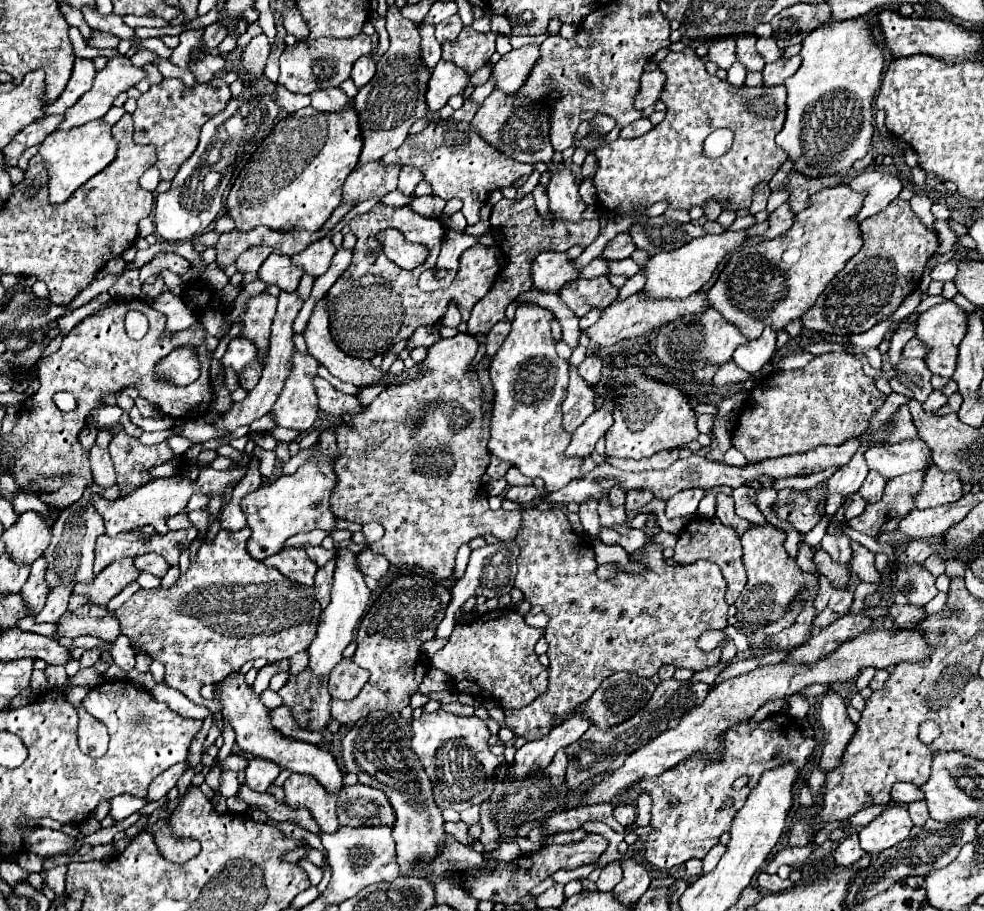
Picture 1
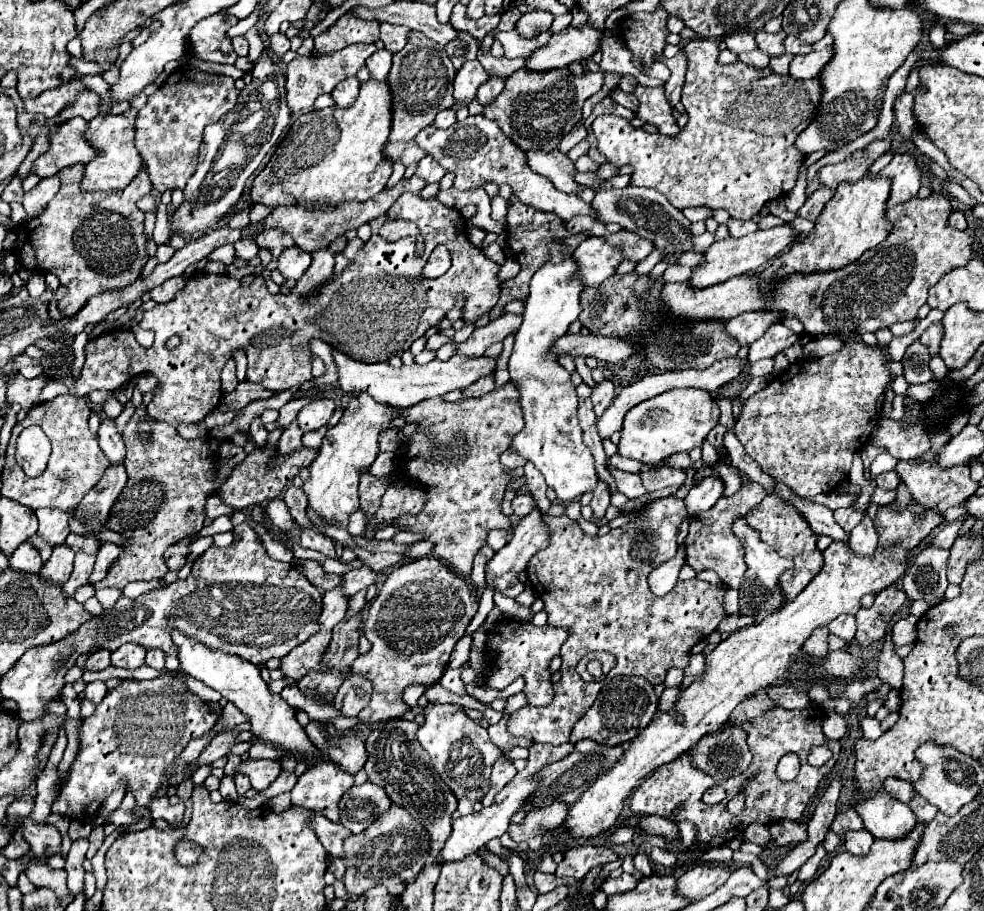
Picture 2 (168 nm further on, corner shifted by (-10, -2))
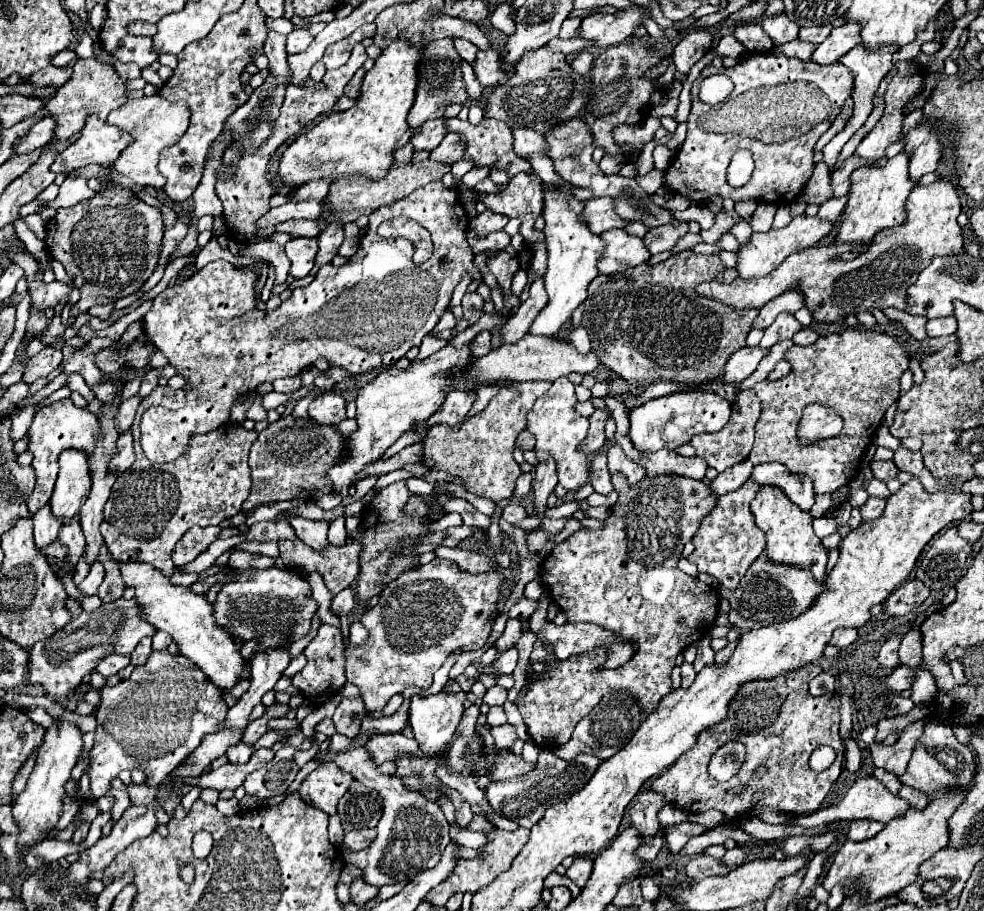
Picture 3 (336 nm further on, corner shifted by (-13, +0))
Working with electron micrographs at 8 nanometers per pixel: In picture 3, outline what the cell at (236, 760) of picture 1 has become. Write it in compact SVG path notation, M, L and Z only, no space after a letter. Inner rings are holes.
M238 743L226 751L226 757L230 763L246 763L252 755L252 747L246 743Z

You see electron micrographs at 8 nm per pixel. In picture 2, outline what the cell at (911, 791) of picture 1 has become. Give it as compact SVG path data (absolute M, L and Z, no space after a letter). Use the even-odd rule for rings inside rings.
M885 779L885 783L883 783L883 789L891 795L891 797L895 797L895 799L899 799L899 801L903 801L903 803L907 803L911 797L913 797L913 787L911 787L911 783L907 783L907 781L903 781L903 779Z

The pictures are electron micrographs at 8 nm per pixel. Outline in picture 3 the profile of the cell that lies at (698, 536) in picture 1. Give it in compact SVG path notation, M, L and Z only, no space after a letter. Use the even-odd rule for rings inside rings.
M748 479L740 489L718 497L714 509L702 519L698 531L692 537L694 553L688 559L698 567L698 571L716 577L720 585L730 591L736 589L746 569L752 565L752 561L756 561L766 545L764 533L754 525L754 517L750 513L750 501L756 497L758 491L760 485Z

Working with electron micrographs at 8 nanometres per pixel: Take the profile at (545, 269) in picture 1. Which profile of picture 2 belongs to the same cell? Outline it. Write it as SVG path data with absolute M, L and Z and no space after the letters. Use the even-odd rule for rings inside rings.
M587 237L575 249L573 257L579 265L579 275L583 277L585 287L597 287L617 271L623 261L623 251L607 243L603 237Z

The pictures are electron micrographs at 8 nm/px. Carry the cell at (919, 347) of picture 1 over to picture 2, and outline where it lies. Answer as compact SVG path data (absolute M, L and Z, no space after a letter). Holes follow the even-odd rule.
M933 323L933 325L929 325L929 327L925 329L925 333L921 335L919 341L929 347L931 355L937 355L937 353L939 353L939 343L941 343L941 339L943 339L943 325L941 325L941 323Z

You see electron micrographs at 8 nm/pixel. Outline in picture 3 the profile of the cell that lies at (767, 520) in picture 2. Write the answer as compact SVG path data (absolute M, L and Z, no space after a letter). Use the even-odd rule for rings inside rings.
M762 487L758 495L754 497L750 511L754 515L756 525L766 533L766 553L772 559L794 563L802 569L808 569L814 573L816 581L824 581L826 577L826 563L828 563L828 551L820 543L820 539L812 531L812 517L810 513L802 511L798 505L794 505L778 487Z

